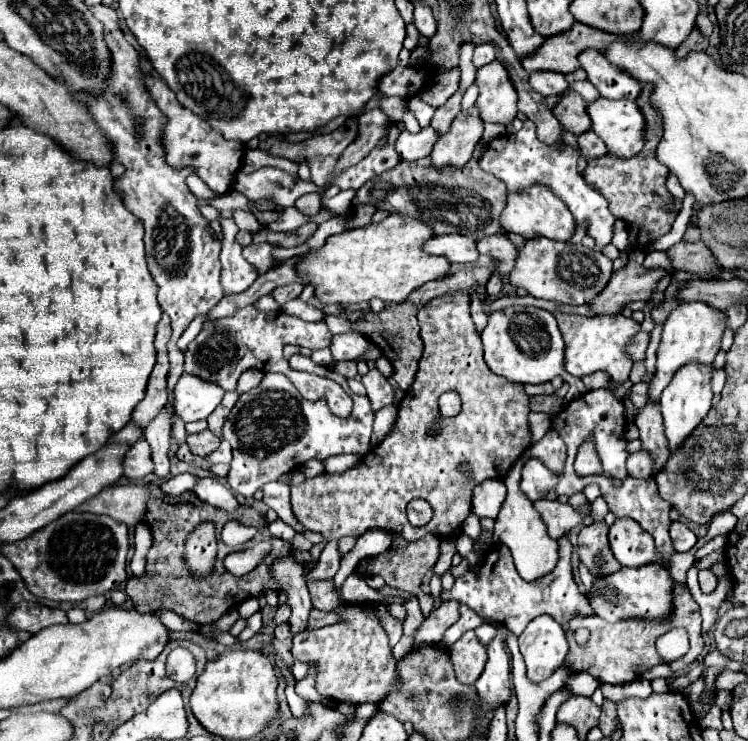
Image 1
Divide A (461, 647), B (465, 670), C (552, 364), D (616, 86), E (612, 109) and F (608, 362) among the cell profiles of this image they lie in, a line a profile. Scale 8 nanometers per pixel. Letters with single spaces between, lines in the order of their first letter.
A B
C
D
E
F

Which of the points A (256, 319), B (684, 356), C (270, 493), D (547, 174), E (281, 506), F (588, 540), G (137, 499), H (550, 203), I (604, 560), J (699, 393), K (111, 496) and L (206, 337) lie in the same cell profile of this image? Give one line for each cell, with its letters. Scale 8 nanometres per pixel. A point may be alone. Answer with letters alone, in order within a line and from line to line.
A L
B
C E
D
F I
G K
H
J

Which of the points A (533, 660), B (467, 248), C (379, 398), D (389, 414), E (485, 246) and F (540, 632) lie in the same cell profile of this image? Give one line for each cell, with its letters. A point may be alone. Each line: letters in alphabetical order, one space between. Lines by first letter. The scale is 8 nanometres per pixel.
A F
B
C
D
E

